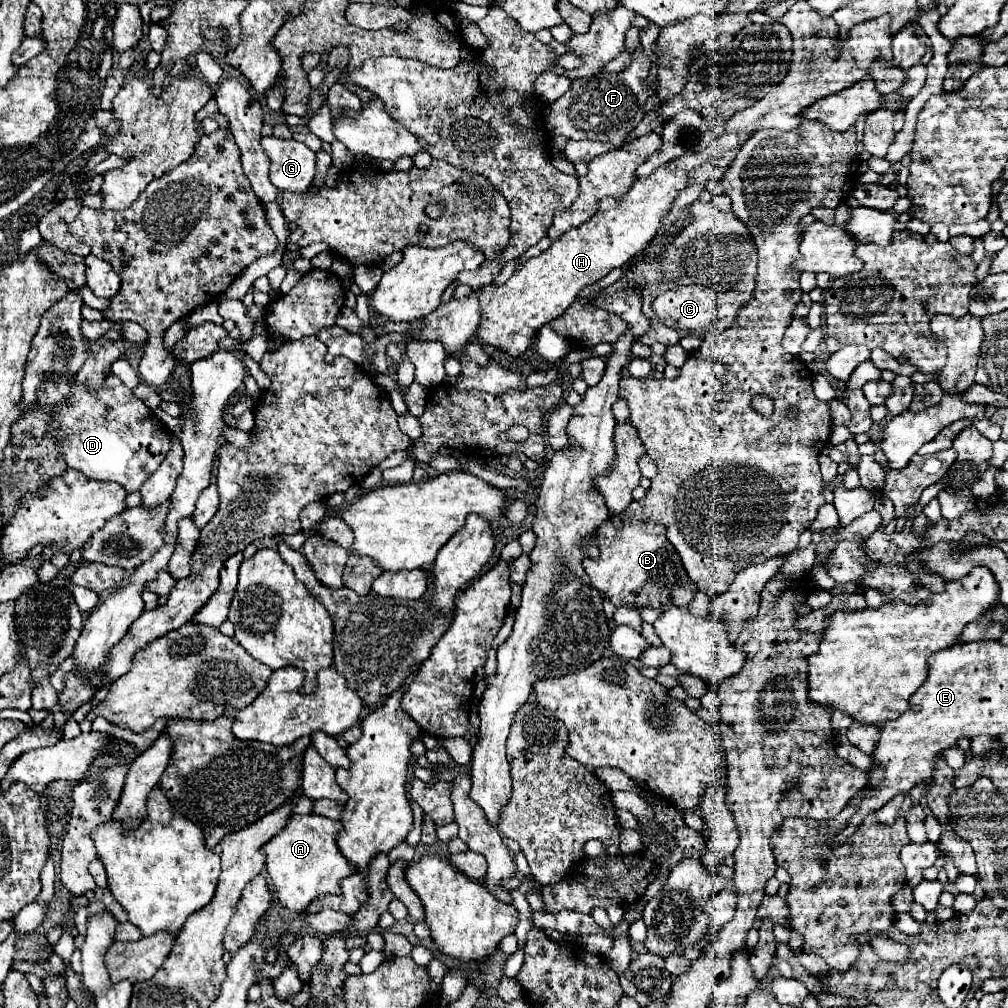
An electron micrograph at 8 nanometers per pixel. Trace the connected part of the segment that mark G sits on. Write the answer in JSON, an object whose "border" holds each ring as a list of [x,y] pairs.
{"border":[[[273,135],[263,137],[261,145],[271,159],[271,183],[281,191],[305,193],[315,175],[315,153],[305,143],[275,139]]]}

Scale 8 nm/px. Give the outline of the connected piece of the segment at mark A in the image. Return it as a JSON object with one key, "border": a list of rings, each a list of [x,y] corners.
{"border":[[[313,813],[293,815],[287,827],[263,845],[267,879],[271,879],[277,901],[285,909],[303,913],[315,897],[321,897],[325,893],[341,895],[339,881],[349,877],[353,869],[349,867],[349,863],[345,863],[345,859],[341,859],[341,853],[337,851],[335,837],[339,831],[339,821],[331,821]]]}

